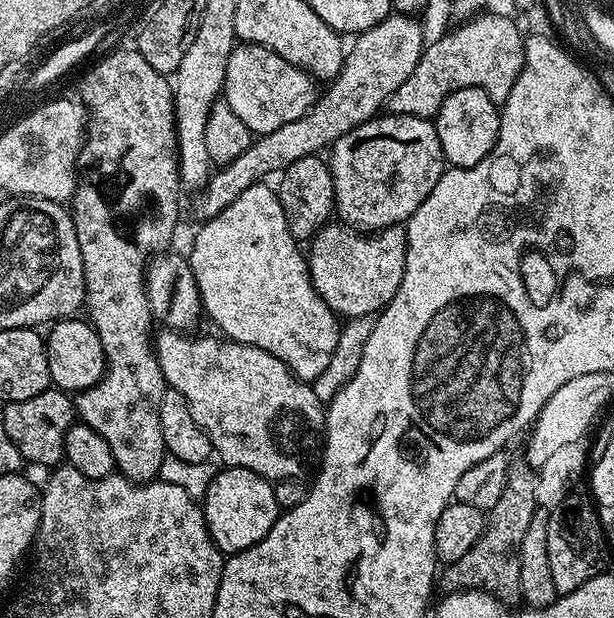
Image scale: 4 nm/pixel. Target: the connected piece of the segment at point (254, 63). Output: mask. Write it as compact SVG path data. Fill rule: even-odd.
M237 44L227 60L223 100L231 104L231 112L235 112L254 135L260 136L275 132L275 128L283 128L283 124L291 124L306 114L317 103L316 85L312 74L283 60L283 56L262 46Z

